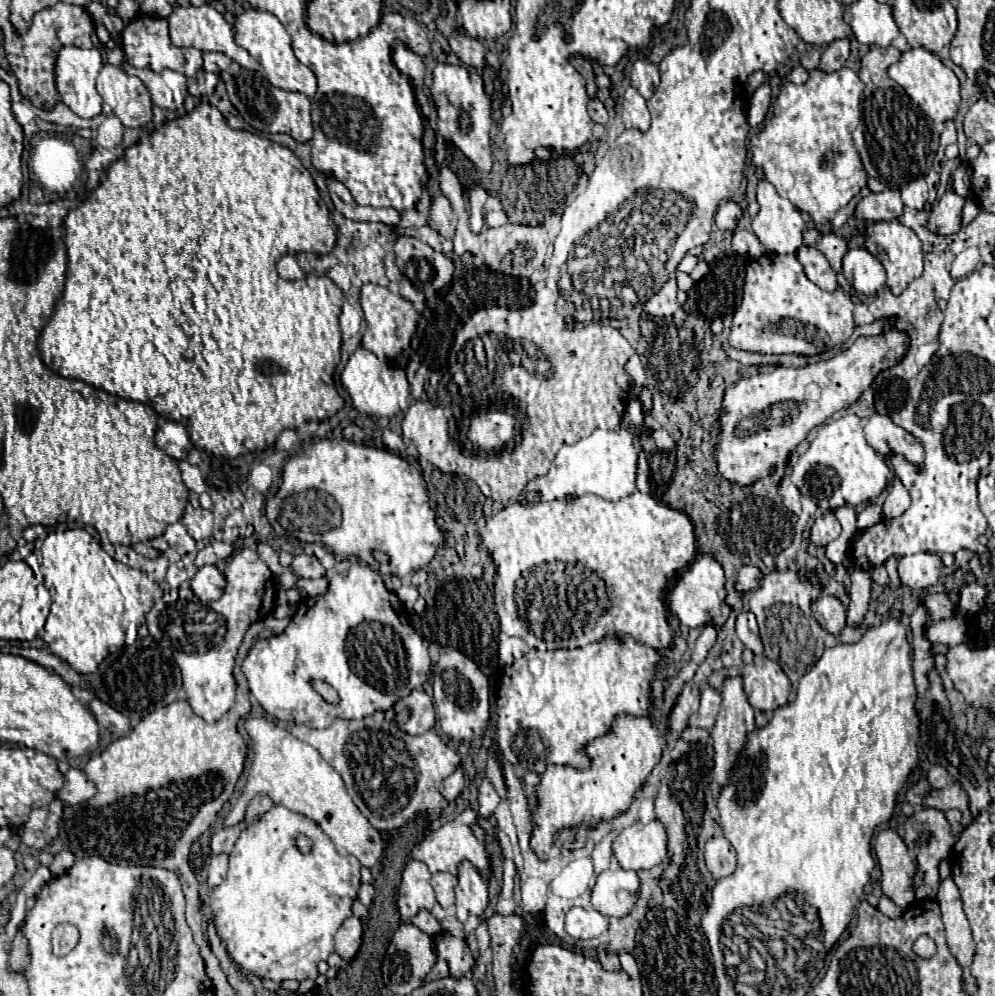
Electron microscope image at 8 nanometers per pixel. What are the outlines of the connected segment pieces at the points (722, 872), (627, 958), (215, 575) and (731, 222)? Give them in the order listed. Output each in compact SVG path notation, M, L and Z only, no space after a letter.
M713 837L705 845L705 863L715 879L729 877L737 867L733 845L725 837Z
M619 951L619 959L621 959L621 967L635 979L639 977L639 969L637 969L637 963L635 963L635 957L627 951Z
M205 565L197 571L197 575L193 577L191 589L195 591L195 595L199 595L199 599L207 601L215 601L223 595L225 589L225 575L215 567L215 565Z
M722 200L716 212L715 223L719 229L729 229L729 231L733 231L741 215L743 215L743 211L741 211L741 207L739 207L737 203Z

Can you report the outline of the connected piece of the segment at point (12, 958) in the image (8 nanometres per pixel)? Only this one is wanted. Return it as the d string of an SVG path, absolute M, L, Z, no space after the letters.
M23 923L17 929L17 935L15 935L11 951L9 951L9 967L15 973L25 973L25 969L29 967L29 959L31 959L29 957L29 945L27 945L27 939L25 939L21 927L23 927Z

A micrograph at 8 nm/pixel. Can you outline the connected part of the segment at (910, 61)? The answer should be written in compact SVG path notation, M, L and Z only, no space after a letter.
M917 47L911 51L905 51L901 55L901 59L889 67L889 77L899 83L907 95L923 109L925 115L929 115L935 123L943 123L949 121L957 115L959 103L961 103L961 95L959 95L959 79L957 75L945 67L941 63L941 59L937 55L933 55L931 51Z

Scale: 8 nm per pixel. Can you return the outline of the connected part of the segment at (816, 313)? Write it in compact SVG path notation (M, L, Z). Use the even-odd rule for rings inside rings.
M765 253L753 259L747 265L743 301L733 315L733 327L729 335L729 345L735 349L755 351L755 353L801 353L801 355L817 355L835 345L841 345L853 333L853 301L845 293L843 287L837 287L833 293L819 289L815 283L807 279L801 263L795 255L775 255Z

